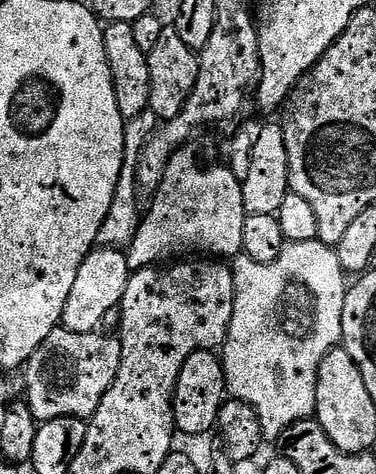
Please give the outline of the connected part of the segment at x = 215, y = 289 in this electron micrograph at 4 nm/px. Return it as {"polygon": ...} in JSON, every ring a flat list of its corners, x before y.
{"polygon":[[196,259,178,263,166,271,152,267,133,270,129,274,123,297,118,306,120,323,116,336,121,343,120,365,113,385,116,391,128,391,130,397,140,397,140,391,174,391,178,375,186,359,198,350,221,348,228,334,228,323,233,317,234,281,229,264,218,259]]}

